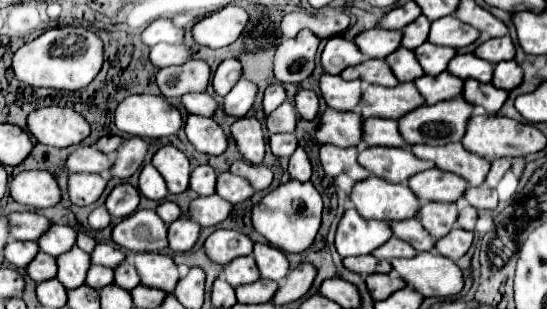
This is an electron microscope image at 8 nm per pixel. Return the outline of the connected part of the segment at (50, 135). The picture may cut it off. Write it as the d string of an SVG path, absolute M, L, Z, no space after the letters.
M38 108L28 116L28 130L32 136L54 148L68 148L80 144L90 136L90 124L72 108Z

